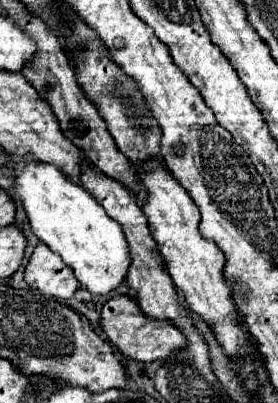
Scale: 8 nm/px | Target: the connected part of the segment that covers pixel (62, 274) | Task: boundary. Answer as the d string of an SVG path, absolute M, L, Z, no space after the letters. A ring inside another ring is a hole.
M39 243L29 259L25 269L25 281L39 289L43 295L69 299L77 289L79 281L71 267L67 267L57 253L53 253L47 245Z

